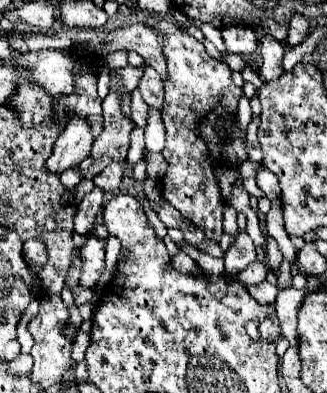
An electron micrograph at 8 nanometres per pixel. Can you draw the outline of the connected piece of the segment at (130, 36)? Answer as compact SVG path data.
M127 25L123 29L115 29L111 35L111 41L105 43L105 47L101 49L103 55L111 53L111 51L137 51L147 65L151 65L161 77L165 77L167 69L167 57L163 51L163 43L167 41L167 37L153 29L153 27L145 27L145 25Z

